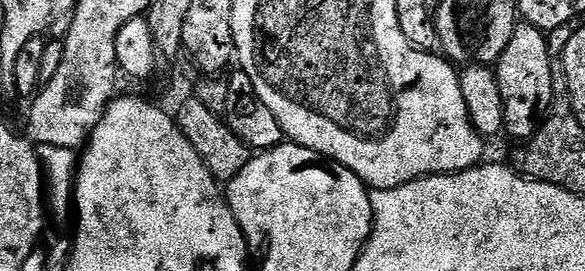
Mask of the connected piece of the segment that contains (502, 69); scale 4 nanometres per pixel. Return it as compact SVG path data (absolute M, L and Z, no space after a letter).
M523 22L509 38L509 46L497 61L497 79L503 94L503 119L508 125L518 120L539 122L552 111L551 99L555 96L555 76L551 73L551 52L547 49L548 37L539 28Z

